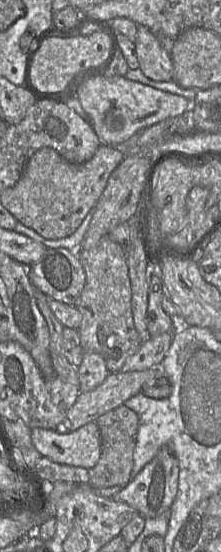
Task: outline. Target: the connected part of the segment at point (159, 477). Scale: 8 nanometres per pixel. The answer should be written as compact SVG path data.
M163 447L128 485L111 498L133 507L145 519L156 518L170 510L177 494L178 478L178 461L168 447Z

